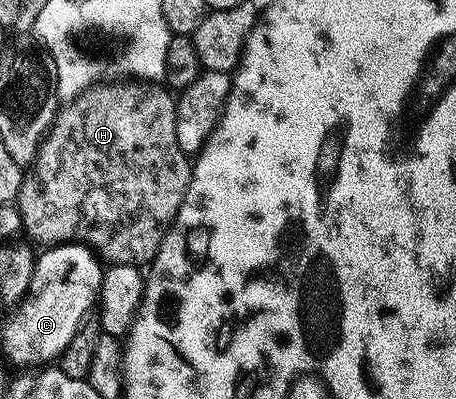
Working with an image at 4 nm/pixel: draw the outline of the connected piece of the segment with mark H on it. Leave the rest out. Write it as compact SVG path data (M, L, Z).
M120 82L120 90L108 90L108 106L102 102L96 106L96 114L92 114L90 106L72 106L67 103L63 107L63 112L54 120L54 125L50 128L47 136L41 137L37 145L38 157L34 160L31 168L25 169L22 185L18 190L16 207L19 217L22 219L24 232L31 236L36 243L41 246L57 246L59 244L69 244L71 242L81 242L89 246L103 261L111 265L133 264L135 266L146 266L153 261L158 248L162 244L163 238L170 230L170 225L178 216L178 211L182 205L182 199L186 196L186 191L190 185L190 173L192 171L191 157L182 149L180 142L176 138L176 100L169 87L158 82Z

